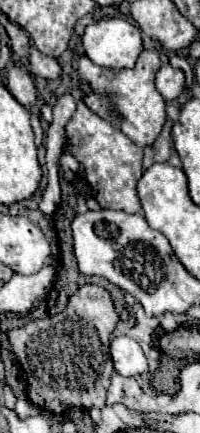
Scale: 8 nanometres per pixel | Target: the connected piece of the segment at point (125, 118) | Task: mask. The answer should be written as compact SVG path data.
M142 51L134 69L106 69L94 65L86 55L78 59L80 81L92 89L92 95L86 95L88 107L98 113L102 119L116 125L124 135L128 135L138 147L152 145L166 121L164 99L154 87L154 75L160 69L160 57L156 51Z

